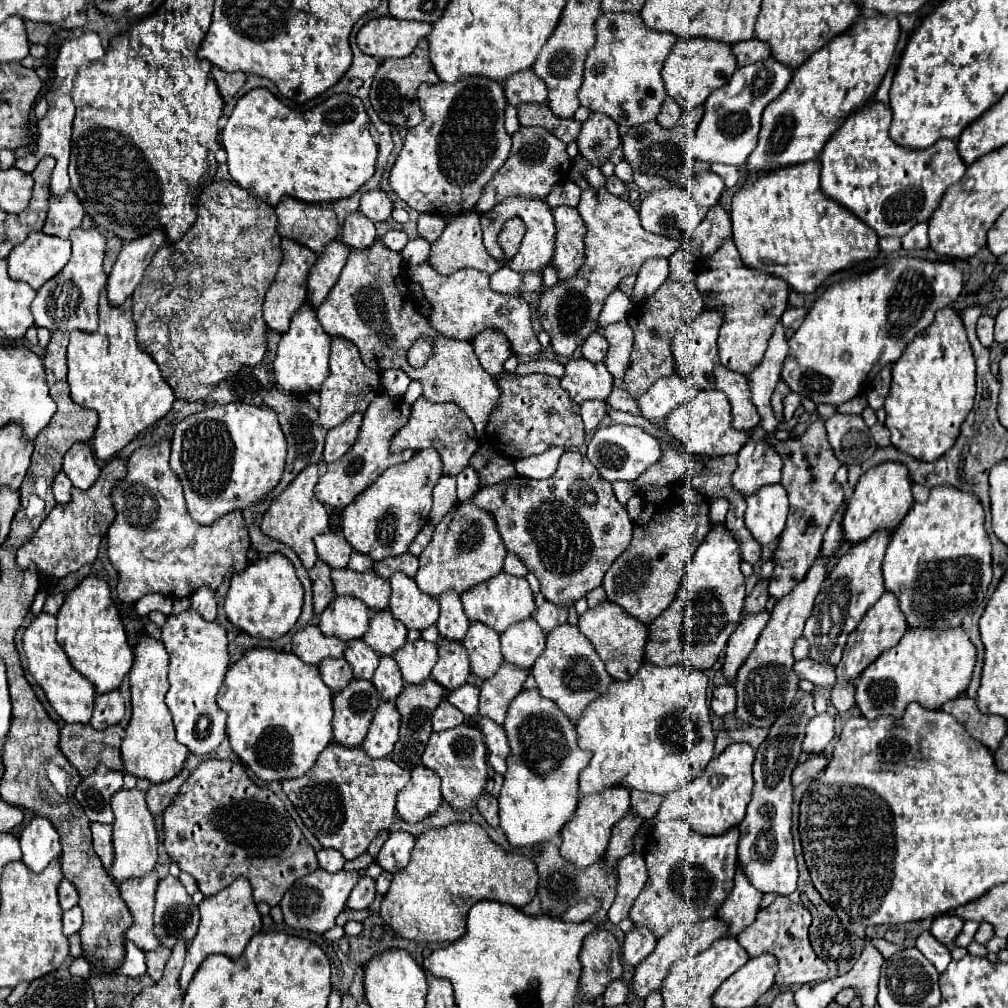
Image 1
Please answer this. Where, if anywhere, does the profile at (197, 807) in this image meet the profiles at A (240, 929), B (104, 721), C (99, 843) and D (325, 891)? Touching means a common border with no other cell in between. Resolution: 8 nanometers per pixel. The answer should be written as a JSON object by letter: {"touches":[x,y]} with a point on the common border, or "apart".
{"A":{"touches":[233,882]},"B":"apart","C":"apart","D":{"touches":[295,882]}}

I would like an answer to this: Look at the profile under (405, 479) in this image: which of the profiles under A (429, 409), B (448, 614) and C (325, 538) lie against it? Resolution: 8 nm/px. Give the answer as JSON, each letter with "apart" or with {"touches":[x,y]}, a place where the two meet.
{"A":{"touches":[437,451]},"B":"apart","C":{"touches":[346,540]}}

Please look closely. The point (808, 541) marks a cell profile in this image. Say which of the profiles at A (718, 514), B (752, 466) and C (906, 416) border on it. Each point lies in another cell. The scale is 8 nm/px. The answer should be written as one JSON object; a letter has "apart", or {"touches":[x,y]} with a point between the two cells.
{"A":"apart","B":{"touches":[779,455]},"C":"apart"}

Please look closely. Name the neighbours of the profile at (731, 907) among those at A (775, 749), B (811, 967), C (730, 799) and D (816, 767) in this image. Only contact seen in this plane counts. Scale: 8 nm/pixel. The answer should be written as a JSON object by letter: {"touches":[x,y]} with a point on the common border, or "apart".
{"A":{"touches":[749,879]},"B":{"touches":[750,923]},"C":"apart","D":"apart"}

